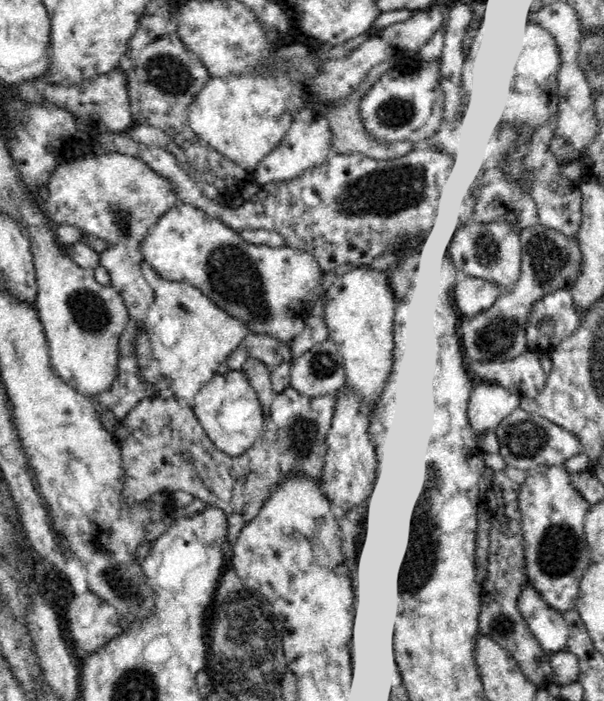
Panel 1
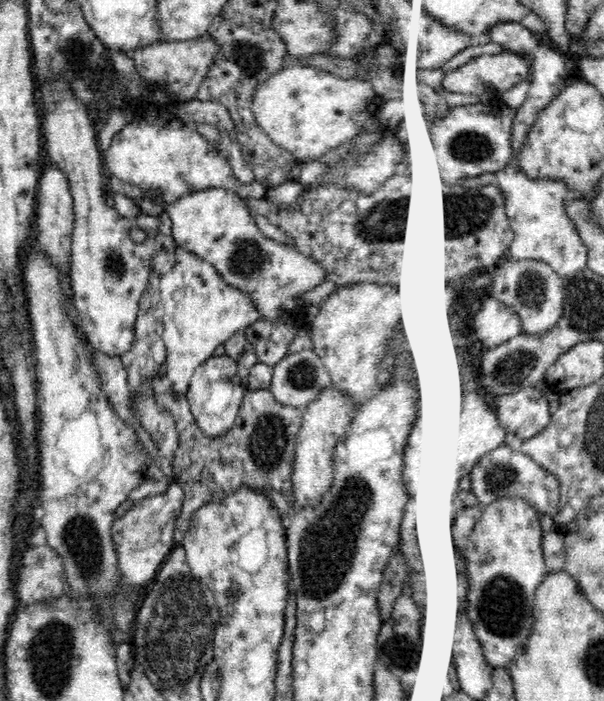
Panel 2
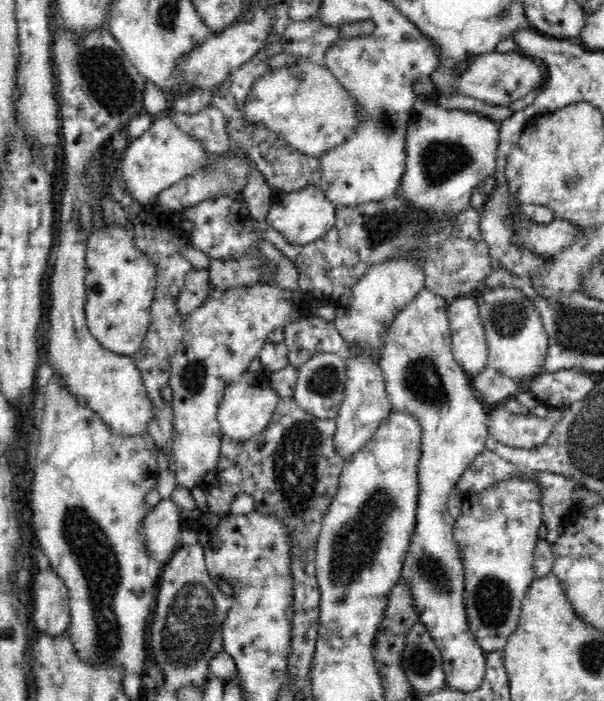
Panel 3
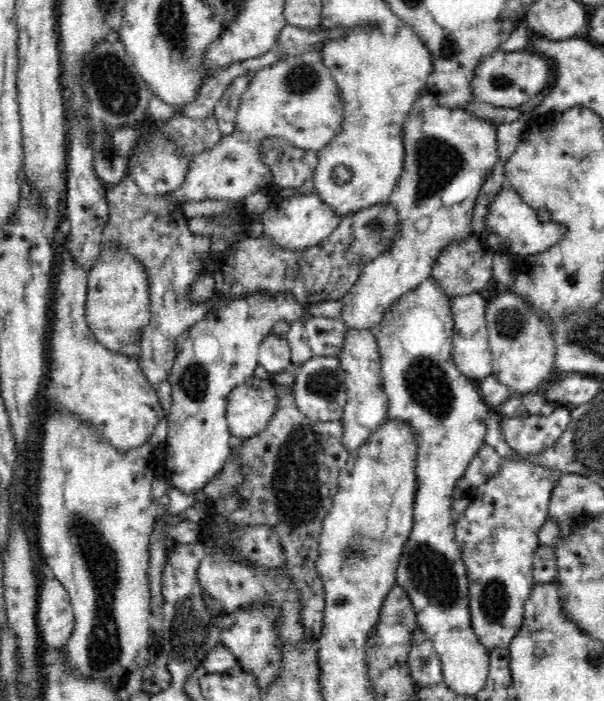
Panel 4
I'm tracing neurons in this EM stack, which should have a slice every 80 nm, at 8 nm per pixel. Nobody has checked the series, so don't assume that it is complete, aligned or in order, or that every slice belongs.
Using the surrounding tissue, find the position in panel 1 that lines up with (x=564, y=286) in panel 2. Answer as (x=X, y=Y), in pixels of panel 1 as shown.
(x=524, y=248)

